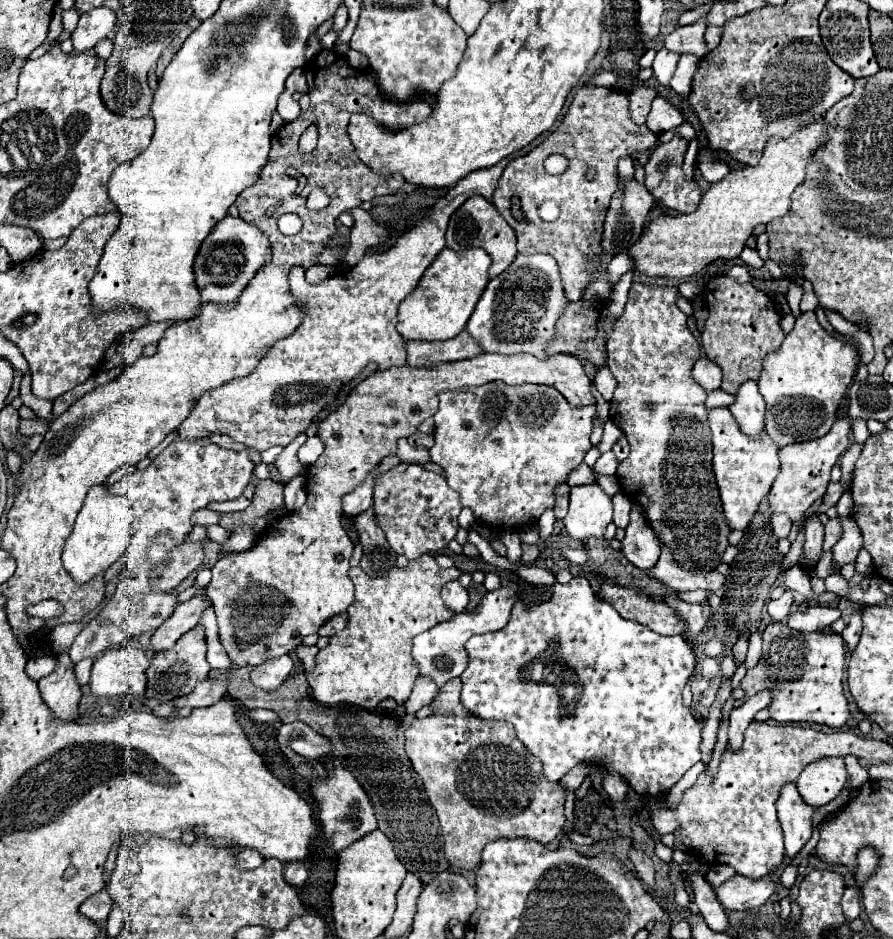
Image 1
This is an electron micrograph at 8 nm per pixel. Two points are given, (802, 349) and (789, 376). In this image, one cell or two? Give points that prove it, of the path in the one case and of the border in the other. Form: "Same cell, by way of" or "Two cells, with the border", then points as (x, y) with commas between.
Same cell, by way of (799, 363)

